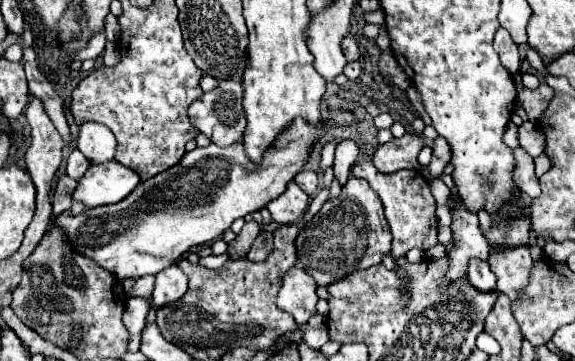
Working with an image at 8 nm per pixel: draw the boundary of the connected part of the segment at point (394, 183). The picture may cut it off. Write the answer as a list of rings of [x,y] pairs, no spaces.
[[[371,160],[354,163],[352,175],[366,179],[376,195],[382,199],[386,209],[386,219],[392,229],[392,255],[398,259],[400,255],[408,253],[412,247],[422,251],[434,247],[438,243],[438,219],[436,219],[436,201],[430,193],[428,181],[422,177],[420,171],[394,171],[394,173],[380,173]]]

